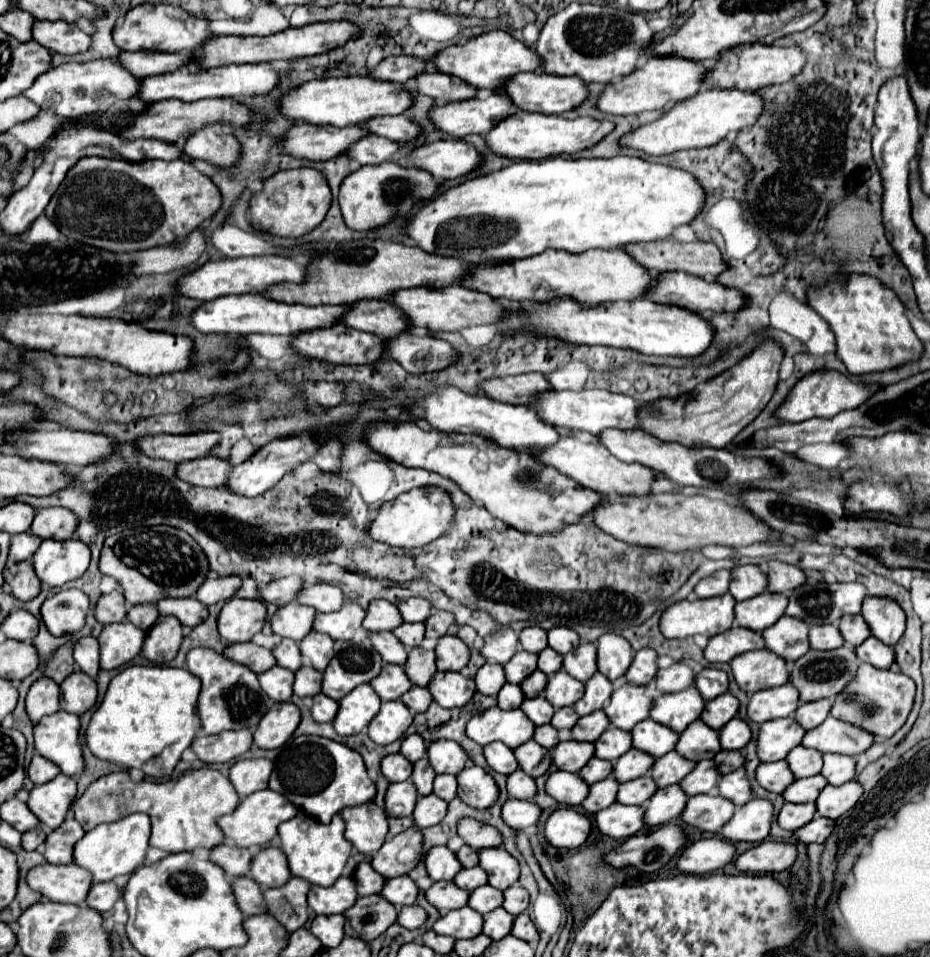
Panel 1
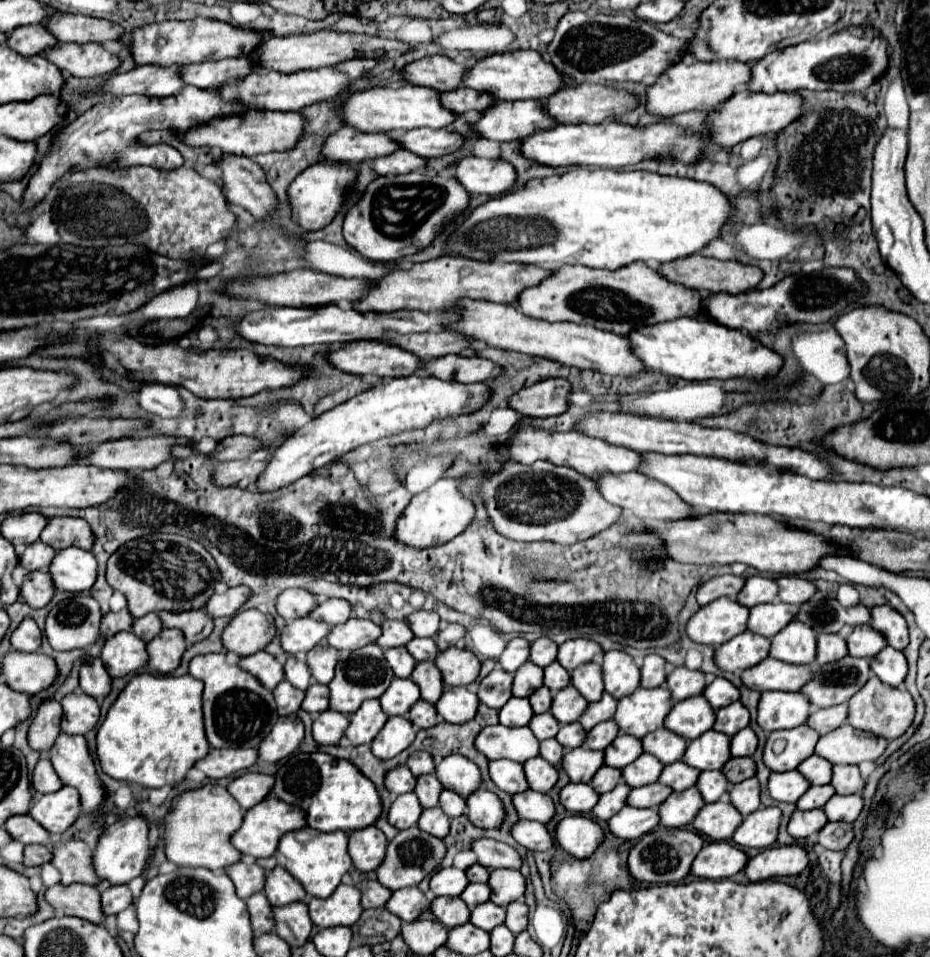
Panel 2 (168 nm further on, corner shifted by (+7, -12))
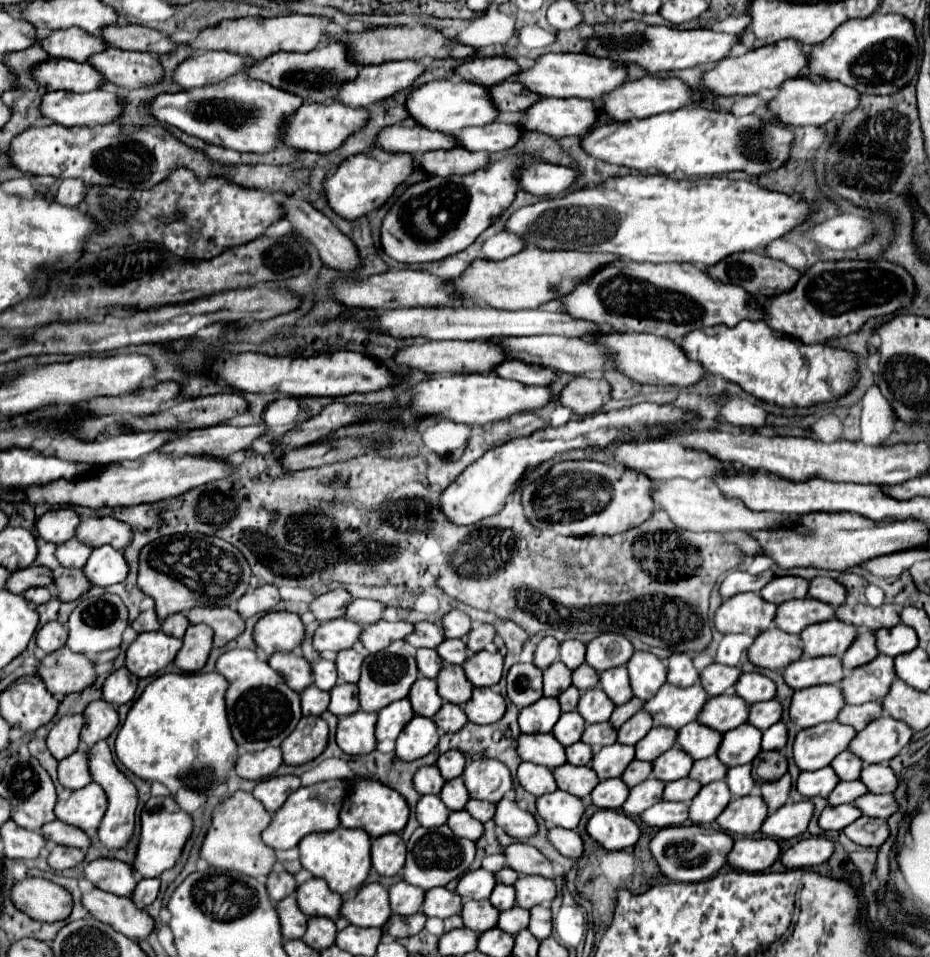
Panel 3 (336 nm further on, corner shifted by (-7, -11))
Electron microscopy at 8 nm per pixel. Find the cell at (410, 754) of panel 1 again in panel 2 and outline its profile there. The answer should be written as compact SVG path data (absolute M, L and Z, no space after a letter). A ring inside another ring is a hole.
M426 751L412 753L406 765L410 767L410 771L412 771L416 777L420 777L420 775L424 775L424 773L434 773L434 767L436 767L432 755L426 753Z

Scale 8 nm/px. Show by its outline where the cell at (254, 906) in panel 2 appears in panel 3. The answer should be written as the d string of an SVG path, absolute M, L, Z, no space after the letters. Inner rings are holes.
M288 896L288 898L280 900L276 904L276 910L278 910L278 918L280 918L282 936L288 936L288 940L302 938L304 932L306 932L308 916L304 916L300 912L300 908L296 906L296 898L294 896Z

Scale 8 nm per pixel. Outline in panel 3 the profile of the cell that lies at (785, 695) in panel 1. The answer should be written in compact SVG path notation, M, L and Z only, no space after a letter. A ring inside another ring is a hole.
M838 684L810 686L792 694L788 714L798 728L812 728L816 724L836 720L842 706L844 698Z

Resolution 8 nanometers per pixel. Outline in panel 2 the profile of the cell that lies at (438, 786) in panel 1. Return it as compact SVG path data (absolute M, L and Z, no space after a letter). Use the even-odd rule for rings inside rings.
M442 791L440 795L440 807L446 811L448 817L460 817L466 813L466 801L460 795L454 795L454 791Z

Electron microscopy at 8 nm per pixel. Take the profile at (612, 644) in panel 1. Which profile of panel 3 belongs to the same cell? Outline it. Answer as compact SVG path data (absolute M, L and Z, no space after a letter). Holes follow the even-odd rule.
M634 652L626 664L630 686L636 698L646 702L666 682L666 666L650 652Z

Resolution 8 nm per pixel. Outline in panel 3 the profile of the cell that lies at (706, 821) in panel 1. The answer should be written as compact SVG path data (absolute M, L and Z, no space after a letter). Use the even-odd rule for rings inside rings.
M744 796L730 800L724 812L716 818L716 824L728 834L752 836L762 826L766 814L768 808L760 796Z

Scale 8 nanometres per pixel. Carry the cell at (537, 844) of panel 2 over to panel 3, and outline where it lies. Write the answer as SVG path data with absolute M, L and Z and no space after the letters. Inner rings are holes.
M554 826L548 830L548 840L566 858L578 858L582 854L582 838L574 830L564 830Z

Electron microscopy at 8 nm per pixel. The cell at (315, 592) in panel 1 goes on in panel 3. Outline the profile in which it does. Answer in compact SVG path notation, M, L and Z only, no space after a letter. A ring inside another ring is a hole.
M352 600L350 606L346 606L346 618L350 618L352 622L360 624L360 626L366 626L366 624L374 624L382 618L382 612L384 612L384 604L380 602L374 602L374 600Z

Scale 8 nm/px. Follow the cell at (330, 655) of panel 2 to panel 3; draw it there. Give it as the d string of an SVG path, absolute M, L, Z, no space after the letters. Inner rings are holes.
M356 648L340 650L336 656L336 668L338 668L338 678L344 682L358 682L360 678L360 666L362 666L364 656Z

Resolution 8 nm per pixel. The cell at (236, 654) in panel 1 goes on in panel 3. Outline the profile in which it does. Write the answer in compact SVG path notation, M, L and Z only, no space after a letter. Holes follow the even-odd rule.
M276 652L268 658L268 664L272 666L272 670L280 672L284 682L296 692L302 692L306 686L312 684L310 664L294 652Z

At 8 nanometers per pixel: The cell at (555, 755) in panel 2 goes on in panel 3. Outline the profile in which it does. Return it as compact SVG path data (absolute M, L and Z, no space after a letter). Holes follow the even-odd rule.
M576 742L572 746L566 746L566 758L574 766L588 766L592 760L592 748L584 742Z

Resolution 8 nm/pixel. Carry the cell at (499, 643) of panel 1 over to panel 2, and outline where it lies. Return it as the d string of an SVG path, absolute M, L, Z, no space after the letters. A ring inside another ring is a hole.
M512 639L506 647L506 651L496 659L504 671L516 673L518 667L522 667L530 657L530 641L526 639Z

